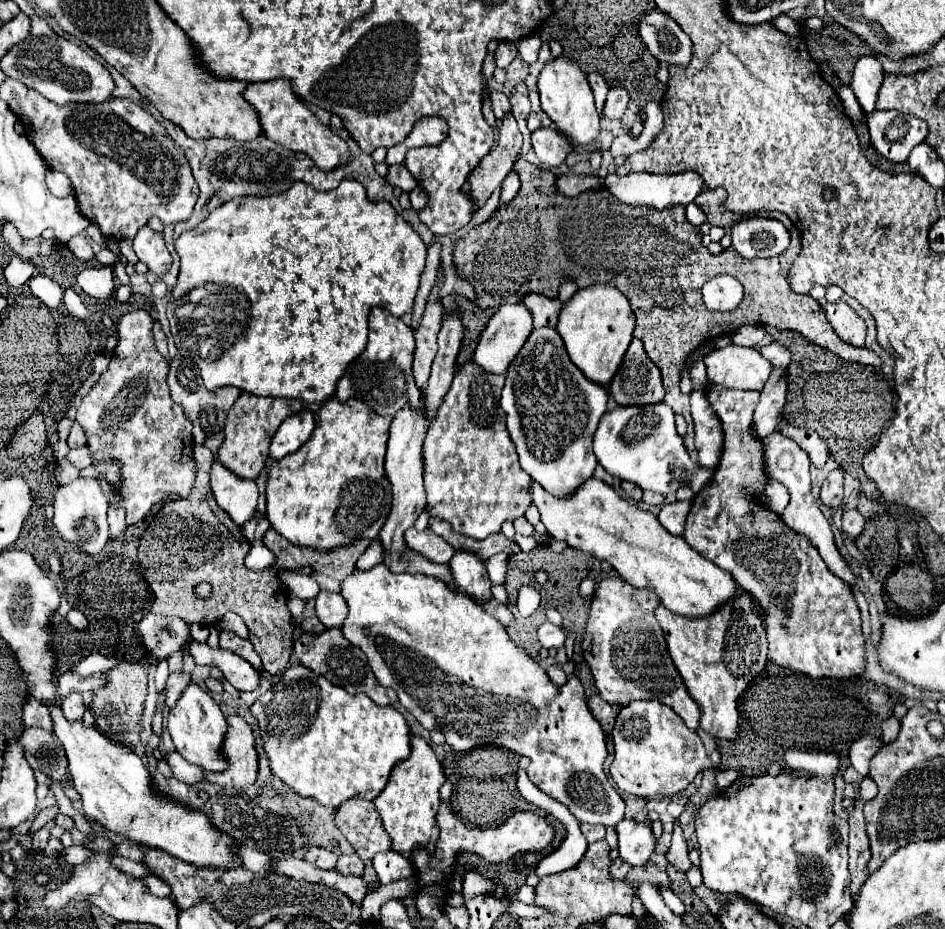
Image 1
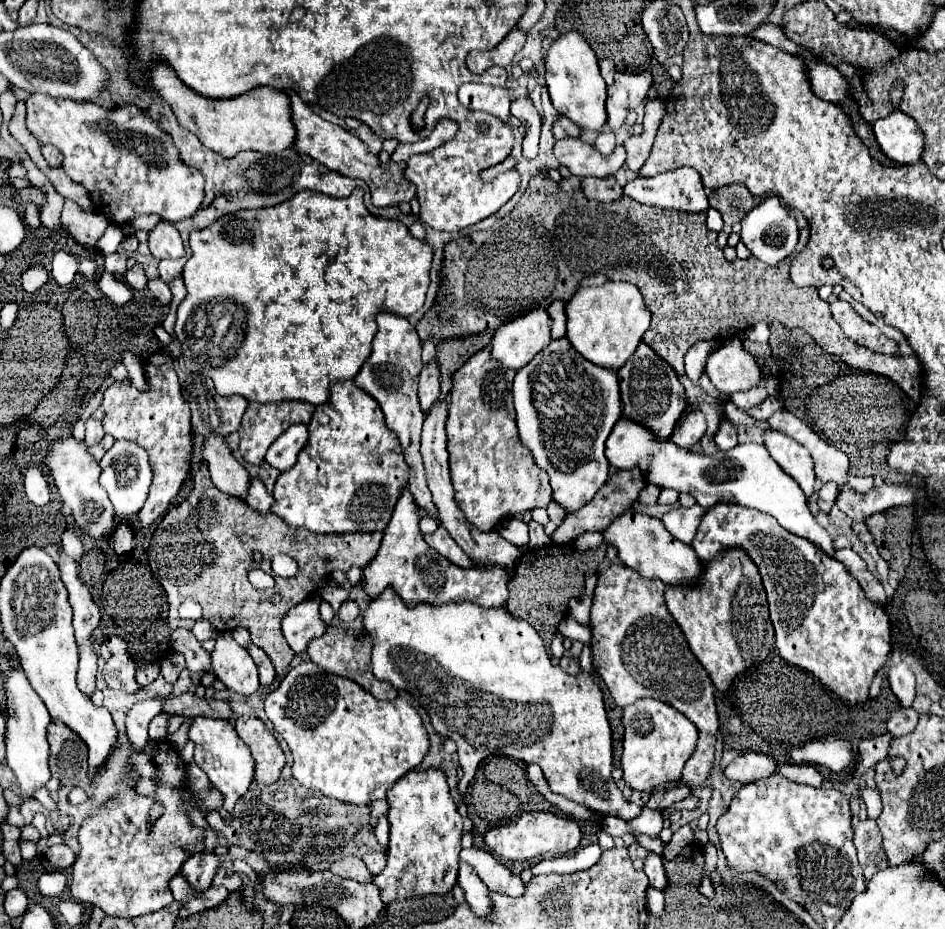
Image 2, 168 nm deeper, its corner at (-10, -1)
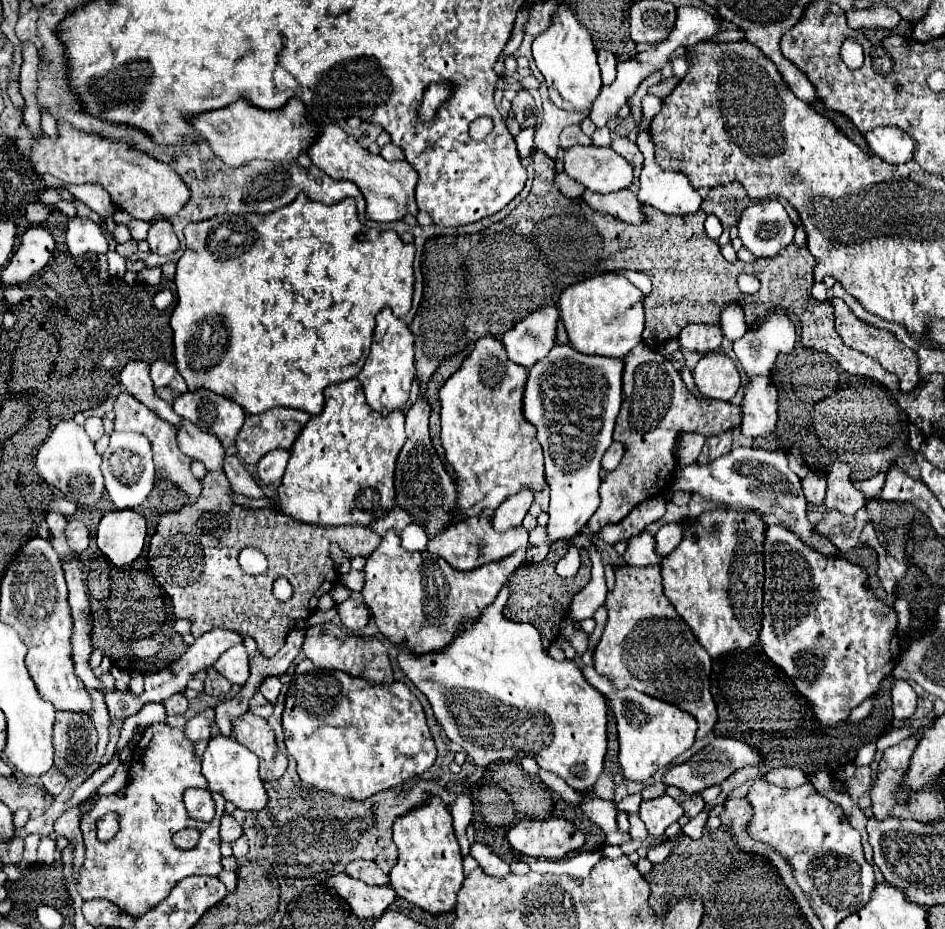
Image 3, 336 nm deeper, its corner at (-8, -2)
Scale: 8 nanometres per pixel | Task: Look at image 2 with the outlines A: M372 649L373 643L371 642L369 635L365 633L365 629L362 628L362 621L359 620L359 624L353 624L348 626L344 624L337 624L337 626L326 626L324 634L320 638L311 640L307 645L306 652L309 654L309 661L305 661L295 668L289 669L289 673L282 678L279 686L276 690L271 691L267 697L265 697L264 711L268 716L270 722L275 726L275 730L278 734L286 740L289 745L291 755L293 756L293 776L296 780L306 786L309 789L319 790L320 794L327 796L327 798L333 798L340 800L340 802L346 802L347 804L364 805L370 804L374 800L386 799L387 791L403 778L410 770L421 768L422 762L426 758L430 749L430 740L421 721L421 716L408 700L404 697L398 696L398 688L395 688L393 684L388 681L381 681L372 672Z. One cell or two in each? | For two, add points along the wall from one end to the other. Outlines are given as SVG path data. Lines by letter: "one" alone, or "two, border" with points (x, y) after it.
A: two, border (310, 660), (314, 660), (327, 671), (353, 679), (378, 699), (393, 699), (397, 694)

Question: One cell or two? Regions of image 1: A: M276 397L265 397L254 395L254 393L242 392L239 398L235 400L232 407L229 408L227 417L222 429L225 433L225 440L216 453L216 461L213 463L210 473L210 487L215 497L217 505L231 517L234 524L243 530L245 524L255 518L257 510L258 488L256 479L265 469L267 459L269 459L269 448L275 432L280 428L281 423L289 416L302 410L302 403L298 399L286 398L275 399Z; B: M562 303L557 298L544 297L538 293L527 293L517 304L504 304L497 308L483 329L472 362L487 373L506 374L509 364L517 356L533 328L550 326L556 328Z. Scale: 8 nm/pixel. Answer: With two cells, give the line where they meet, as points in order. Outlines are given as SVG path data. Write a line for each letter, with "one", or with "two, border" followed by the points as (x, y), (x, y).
A: two, border (216, 460), (236, 476), (254, 481)
B: two, border (519, 303), (530, 313), (534, 327)

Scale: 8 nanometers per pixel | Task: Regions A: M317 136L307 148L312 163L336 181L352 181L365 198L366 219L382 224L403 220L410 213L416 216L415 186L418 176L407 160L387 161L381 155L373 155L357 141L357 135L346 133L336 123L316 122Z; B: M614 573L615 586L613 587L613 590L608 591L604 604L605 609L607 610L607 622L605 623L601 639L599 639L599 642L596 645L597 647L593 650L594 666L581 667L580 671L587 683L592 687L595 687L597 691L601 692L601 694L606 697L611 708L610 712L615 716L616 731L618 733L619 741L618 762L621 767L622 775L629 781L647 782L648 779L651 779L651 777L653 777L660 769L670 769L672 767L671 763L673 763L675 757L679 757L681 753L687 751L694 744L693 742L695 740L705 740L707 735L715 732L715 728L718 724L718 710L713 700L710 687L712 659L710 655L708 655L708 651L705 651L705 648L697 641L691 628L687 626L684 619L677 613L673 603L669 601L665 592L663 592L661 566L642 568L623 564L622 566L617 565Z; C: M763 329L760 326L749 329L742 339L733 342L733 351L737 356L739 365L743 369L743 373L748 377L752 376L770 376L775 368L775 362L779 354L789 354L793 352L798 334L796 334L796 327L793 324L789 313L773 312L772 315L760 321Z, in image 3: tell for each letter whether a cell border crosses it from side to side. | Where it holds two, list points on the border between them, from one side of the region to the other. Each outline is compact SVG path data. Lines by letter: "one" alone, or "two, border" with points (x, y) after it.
A: one
B: two, border (594, 666), (616, 689), (631, 687), (674, 704), (691, 714), (697, 724), (696, 739)
C: one

